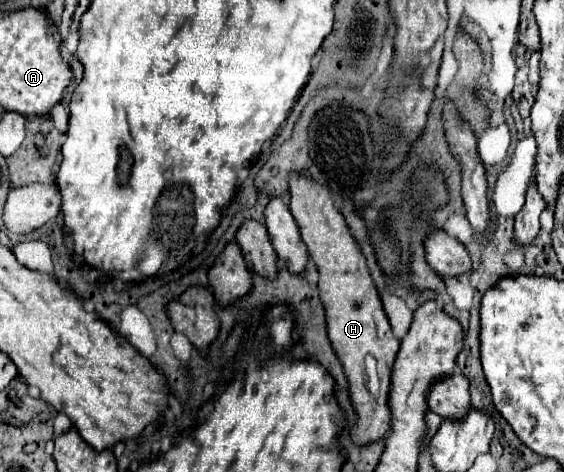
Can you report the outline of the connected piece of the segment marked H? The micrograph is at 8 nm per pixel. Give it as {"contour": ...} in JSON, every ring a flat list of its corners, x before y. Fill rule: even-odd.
{"contour":[[294,173,290,177,290,211,300,227,302,241,306,243,308,253,318,267,320,273,318,289,320,289,320,301,326,311,328,337,348,377,348,393,352,407,356,411,356,423,350,427,350,439,358,447,376,443,390,429,390,409,388,409,390,375,400,341,394,337,388,317,382,309,382,301,370,277,366,257,362,255,360,247,348,233,346,221,338,211,338,207,334,205,330,191,324,185],[366,355,372,355,378,361,378,375,380,375,378,395,372,395,366,389,366,381,368,381,364,371]]}

